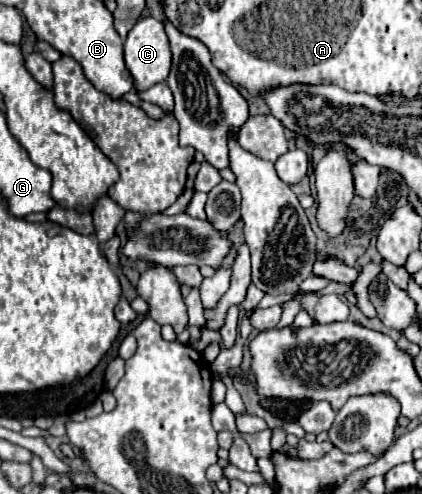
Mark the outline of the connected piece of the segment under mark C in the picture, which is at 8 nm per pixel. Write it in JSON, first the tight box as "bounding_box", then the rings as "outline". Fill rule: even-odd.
{"bounding_box":[124,16,172,90],"outline":[[[152,16],[140,18],[134,24],[134,28],[128,32],[128,38],[124,42],[124,58],[126,58],[126,68],[134,76],[136,90],[148,90],[154,84],[164,82],[168,78],[172,64],[172,54],[170,54],[168,36],[164,32],[164,24]]]}

